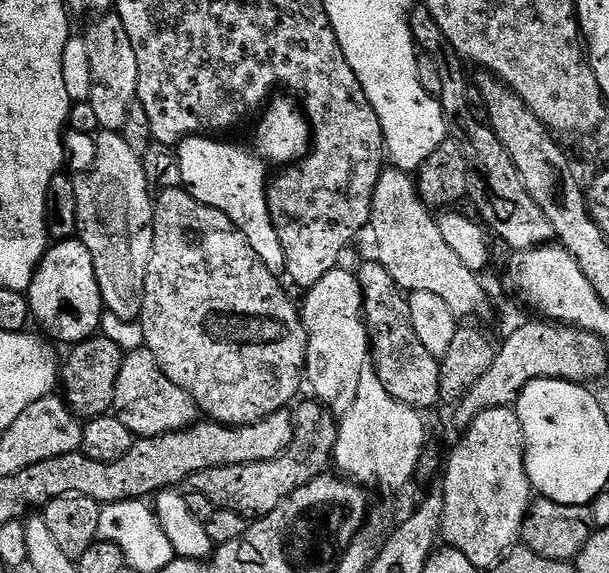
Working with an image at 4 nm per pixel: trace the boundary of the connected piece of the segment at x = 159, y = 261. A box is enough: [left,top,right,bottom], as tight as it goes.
[140,187,310,426]

